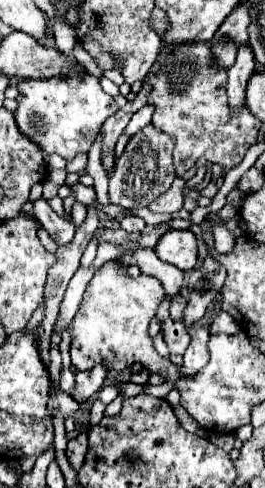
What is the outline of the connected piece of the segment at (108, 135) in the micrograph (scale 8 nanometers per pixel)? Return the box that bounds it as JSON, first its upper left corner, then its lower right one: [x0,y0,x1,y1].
[102,86,150,172]

